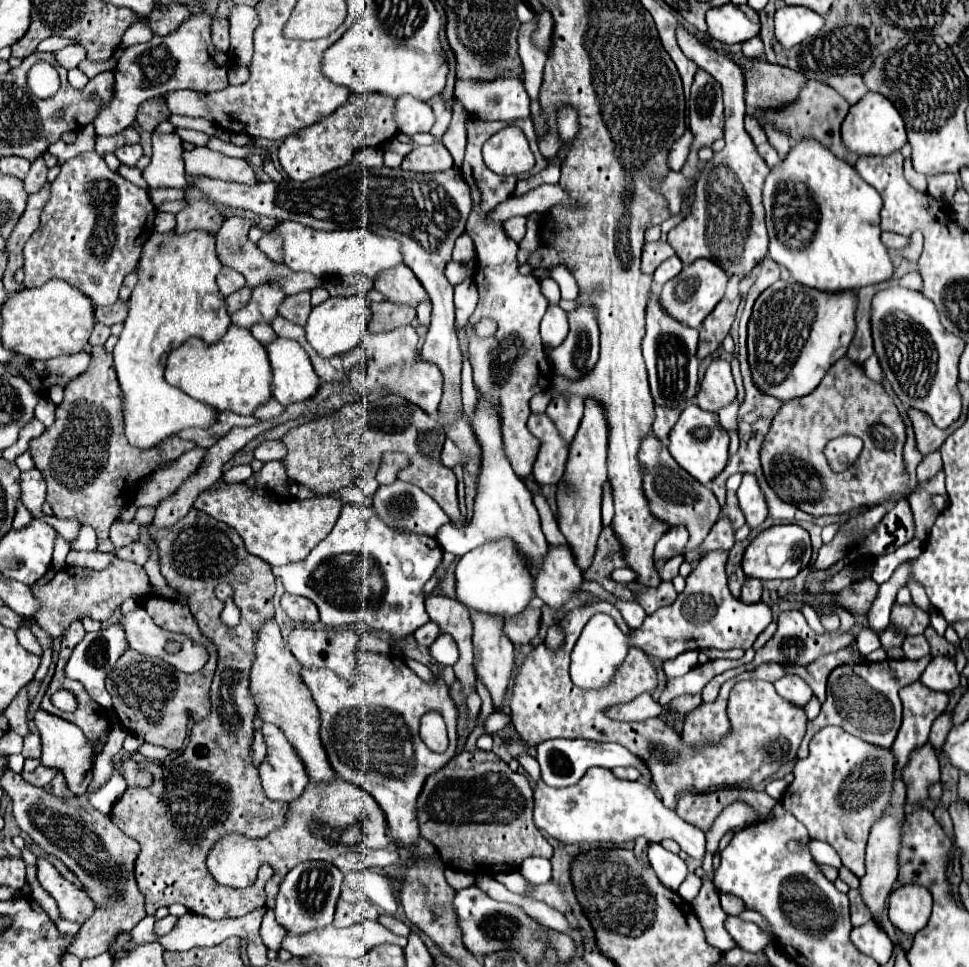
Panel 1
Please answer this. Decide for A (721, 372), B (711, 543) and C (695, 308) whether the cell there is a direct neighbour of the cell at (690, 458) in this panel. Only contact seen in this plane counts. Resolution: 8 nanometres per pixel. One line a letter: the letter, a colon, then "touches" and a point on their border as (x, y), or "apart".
A: touches (706, 409)
B: apart
C: apart

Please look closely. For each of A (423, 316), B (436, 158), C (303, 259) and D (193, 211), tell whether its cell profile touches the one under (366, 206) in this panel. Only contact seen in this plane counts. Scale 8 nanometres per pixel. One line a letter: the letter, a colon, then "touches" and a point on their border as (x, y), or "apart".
A: touches (430, 314)
B: touches (424, 173)
C: touches (350, 229)
D: touches (213, 202)

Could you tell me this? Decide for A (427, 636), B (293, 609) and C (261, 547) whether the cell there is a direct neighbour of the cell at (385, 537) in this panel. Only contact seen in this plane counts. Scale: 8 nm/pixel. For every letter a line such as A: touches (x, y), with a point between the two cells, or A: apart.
A: touches (421, 626)
B: touches (307, 599)
C: touches (326, 535)

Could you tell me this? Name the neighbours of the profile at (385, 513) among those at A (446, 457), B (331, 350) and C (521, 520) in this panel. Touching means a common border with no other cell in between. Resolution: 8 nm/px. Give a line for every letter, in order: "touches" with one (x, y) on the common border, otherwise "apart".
A: apart
B: apart
C: touches (440, 527)

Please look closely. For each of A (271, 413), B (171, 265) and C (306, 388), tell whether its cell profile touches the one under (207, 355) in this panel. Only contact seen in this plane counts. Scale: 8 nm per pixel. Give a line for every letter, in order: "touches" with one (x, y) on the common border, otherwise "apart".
A: touches (261, 405)
B: touches (178, 387)
C: touches (271, 371)

